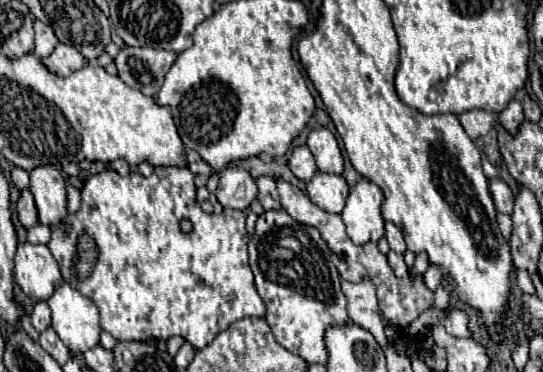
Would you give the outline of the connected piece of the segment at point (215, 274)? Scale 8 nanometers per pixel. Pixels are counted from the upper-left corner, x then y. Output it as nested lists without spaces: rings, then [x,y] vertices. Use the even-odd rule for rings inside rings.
[[[112,168],[90,176],[82,186],[82,206],[78,212],[68,214],[66,224],[70,230],[52,228],[48,248],[60,264],[62,278],[72,288],[78,288],[84,296],[94,300],[100,310],[100,326],[116,340],[168,340],[182,336],[192,342],[196,350],[210,344],[218,332],[226,330],[232,322],[250,316],[260,318],[266,314],[260,300],[252,270],[248,264],[248,236],[244,212],[224,208],[224,214],[206,214],[196,202],[194,174],[188,168],[156,168],[150,178],[138,172],[120,176]],[[190,218],[194,230],[190,234],[180,232],[180,220]],[[82,232],[88,232],[98,244],[98,262],[90,278],[76,280],[72,274],[72,262],[76,256],[76,240]]]

